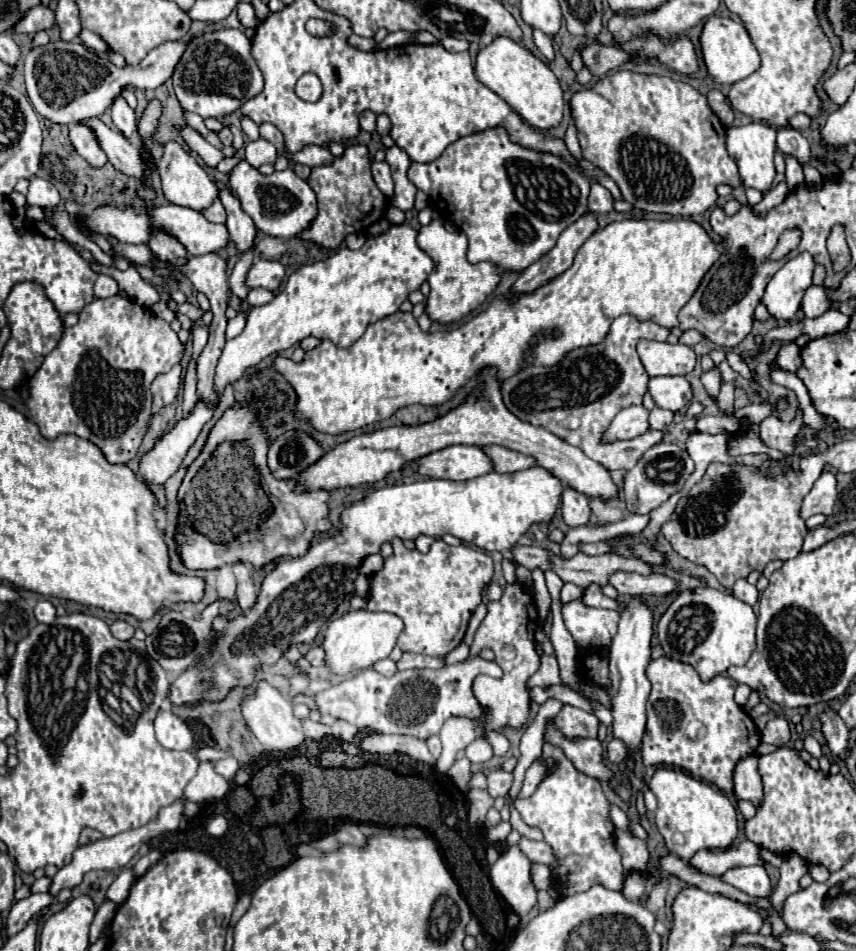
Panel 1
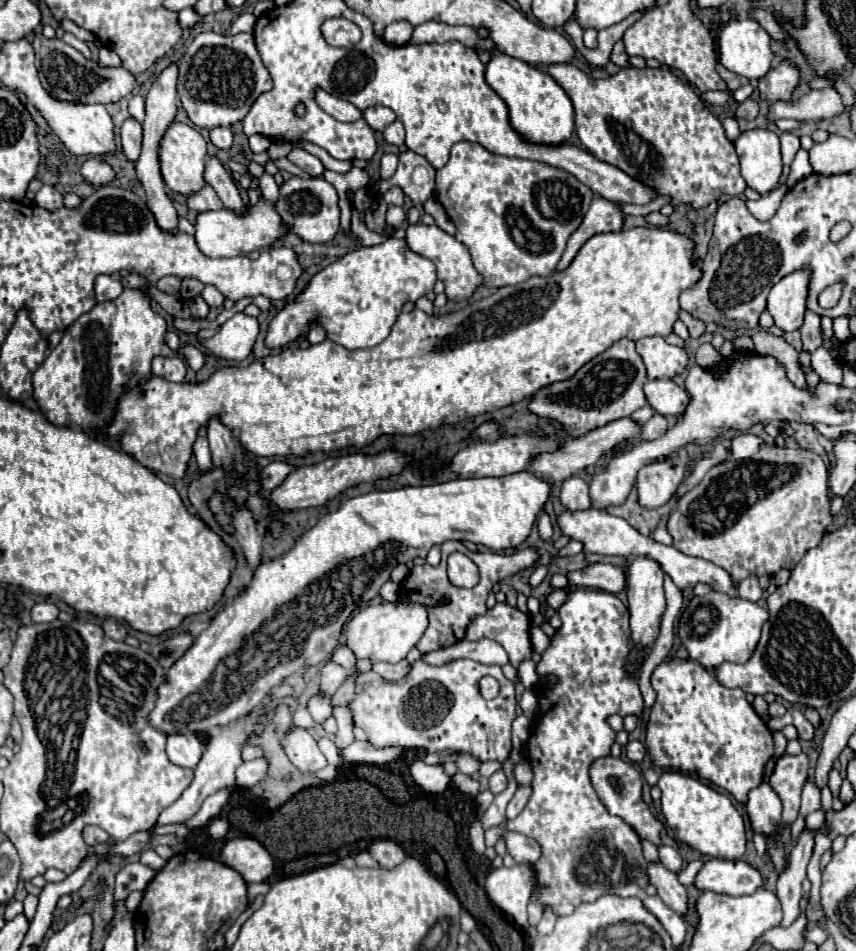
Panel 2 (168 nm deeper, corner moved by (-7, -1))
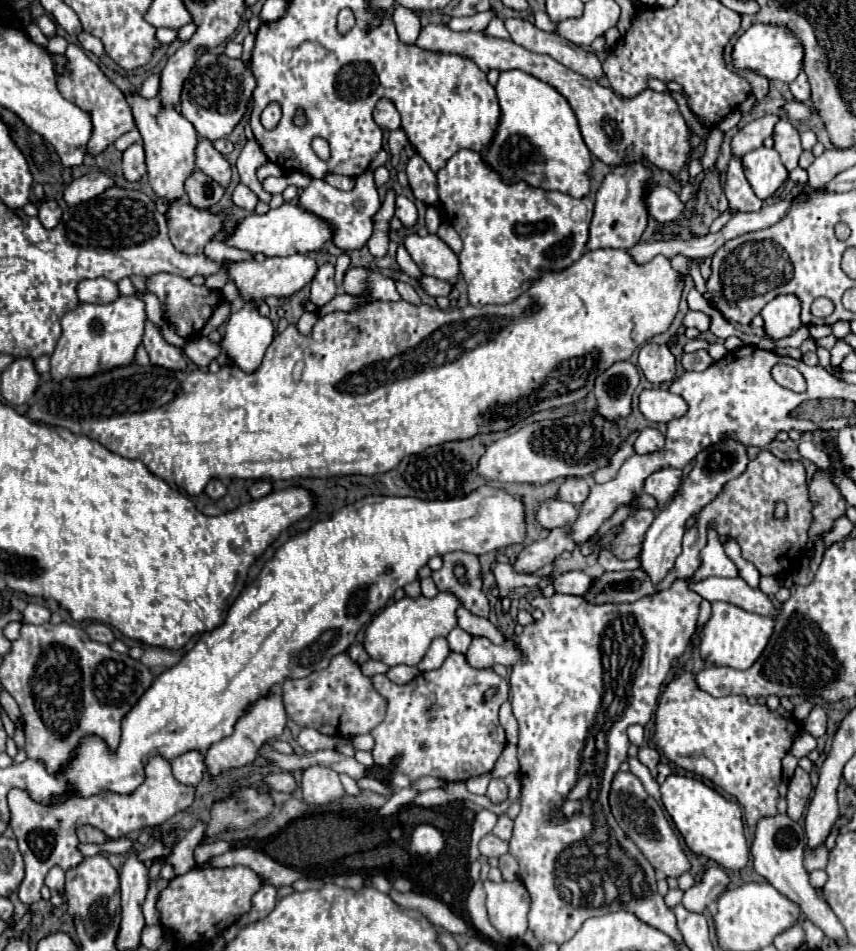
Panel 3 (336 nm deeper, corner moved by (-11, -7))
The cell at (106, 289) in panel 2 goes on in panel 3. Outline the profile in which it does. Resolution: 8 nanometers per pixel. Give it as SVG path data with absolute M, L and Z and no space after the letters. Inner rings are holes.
M105 277L83 279L77 283L77 297L85 303L113 303L119 291L117 285Z

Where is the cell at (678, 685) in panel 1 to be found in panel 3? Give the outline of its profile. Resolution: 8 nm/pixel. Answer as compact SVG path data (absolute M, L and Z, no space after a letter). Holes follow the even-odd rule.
M683 673L675 677L665 687L655 711L655 745L667 755L671 763L711 779L725 793L737 797L737 801L745 809L745 821L749 827L755 827L759 819L777 813L781 759L789 753L799 731L801 723L797 723L793 717L783 717L777 711L767 709L767 705L749 705L745 695L711 697L709 693L697 689L693 673Z

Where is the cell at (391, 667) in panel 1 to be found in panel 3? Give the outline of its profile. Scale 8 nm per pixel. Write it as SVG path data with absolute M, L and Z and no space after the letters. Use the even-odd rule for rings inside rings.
M395 665L389 673L387 673L387 677L393 681L393 683L397 683L397 685L405 685L405 683L409 683L411 679L415 679L419 675L419 669L417 667L409 667L409 665Z

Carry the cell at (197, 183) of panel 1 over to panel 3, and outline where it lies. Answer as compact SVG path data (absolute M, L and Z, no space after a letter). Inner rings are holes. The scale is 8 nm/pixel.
M127 91L125 99L135 119L135 125L143 137L149 185L157 193L157 197L171 203L185 193L183 183L195 169L195 147L199 141L197 131L193 123L189 123L175 107L163 107L159 97L145 99L137 91Z

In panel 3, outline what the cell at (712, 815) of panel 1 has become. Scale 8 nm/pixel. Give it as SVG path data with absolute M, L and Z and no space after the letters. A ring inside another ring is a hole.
M669 775L663 781L661 801L693 853L713 859L723 869L735 871L745 867L749 859L749 847L745 839L741 809L737 803L725 799L721 793L707 787L703 781L683 775Z

